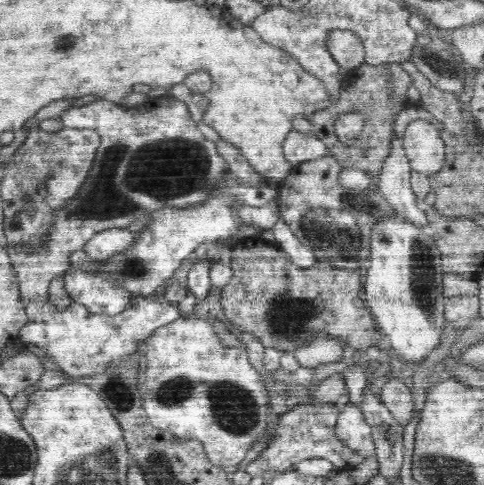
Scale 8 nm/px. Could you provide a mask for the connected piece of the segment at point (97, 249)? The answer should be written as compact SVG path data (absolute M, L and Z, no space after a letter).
M111 228L97 232L82 249L95 261L105 261L120 256L122 251L131 247L135 240L135 228Z

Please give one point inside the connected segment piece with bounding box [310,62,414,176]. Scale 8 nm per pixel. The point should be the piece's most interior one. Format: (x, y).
(378, 92)

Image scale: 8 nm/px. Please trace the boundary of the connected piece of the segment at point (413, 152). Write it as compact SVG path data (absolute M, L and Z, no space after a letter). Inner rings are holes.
M413 120L402 136L411 170L425 175L442 170L445 162L445 141L441 131L428 120Z

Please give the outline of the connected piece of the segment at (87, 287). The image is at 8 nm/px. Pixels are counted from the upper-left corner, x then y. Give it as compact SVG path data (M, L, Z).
M70 268L63 277L71 301L85 305L91 313L115 315L130 306L133 295L114 284L108 276Z

